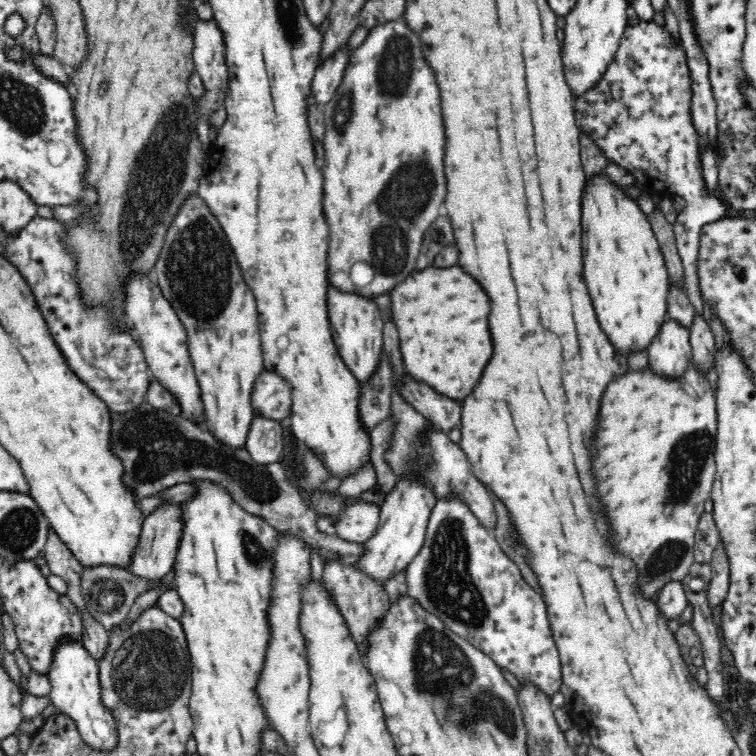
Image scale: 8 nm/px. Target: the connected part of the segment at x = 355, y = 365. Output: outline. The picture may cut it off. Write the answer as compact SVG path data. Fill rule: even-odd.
M328 284L326 296L329 324L338 354L353 372L359 384L364 384L378 370L383 352L384 318L375 299L364 298L352 292L340 292Z

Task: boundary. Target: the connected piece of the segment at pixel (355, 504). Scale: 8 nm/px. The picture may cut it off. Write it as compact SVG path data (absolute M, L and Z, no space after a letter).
M354 499L333 524L335 535L347 541L365 543L377 531L378 521L379 505Z

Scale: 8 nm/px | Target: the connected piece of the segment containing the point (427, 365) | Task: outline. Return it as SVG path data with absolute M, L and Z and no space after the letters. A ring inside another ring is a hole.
M458 266L454 268L426 268L412 272L404 282L391 290L392 320L400 334L401 357L404 358L405 372L418 382L429 384L433 390L452 400L463 402L478 384L482 370L492 356L492 340L488 328L490 300L480 284Z

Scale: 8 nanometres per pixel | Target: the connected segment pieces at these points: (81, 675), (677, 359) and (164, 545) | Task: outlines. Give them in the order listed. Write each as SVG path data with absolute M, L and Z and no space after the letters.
M64 640L56 646L54 660L50 664L48 679L50 680L50 706L44 708L43 717L51 715L66 715L76 723L82 741L90 749L99 751L112 751L117 748L118 725L113 713L101 700L101 683L97 660L79 642Z
M666 318L657 338L647 348L651 370L664 378L680 378L686 368L692 365L689 330L675 320Z
M164 500L154 512L150 512L143 520L139 543L136 545L134 554L131 556L129 571L134 576L146 580L161 580L167 572L173 568L175 556L182 538L181 504L172 504Z

